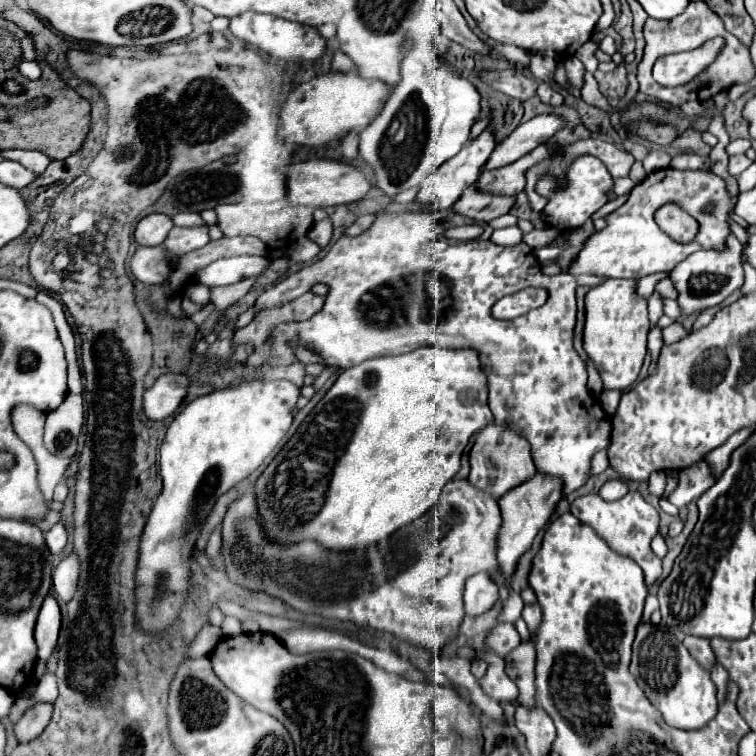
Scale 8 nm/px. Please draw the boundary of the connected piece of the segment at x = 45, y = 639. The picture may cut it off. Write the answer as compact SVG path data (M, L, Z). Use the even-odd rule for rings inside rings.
M47 596L43 600L43 606L37 616L35 624L35 642L37 642L37 656L41 660L47 660L57 644L59 636L59 626L61 626L61 610L59 604L53 596Z

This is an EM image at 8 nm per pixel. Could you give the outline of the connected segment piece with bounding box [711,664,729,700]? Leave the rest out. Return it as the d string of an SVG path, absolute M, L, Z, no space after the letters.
M715 664L715 668L711 670L711 680L715 682L715 686L719 690L719 700L723 700L725 698L725 692L727 692L727 680L729 680L729 676L723 670L721 664Z

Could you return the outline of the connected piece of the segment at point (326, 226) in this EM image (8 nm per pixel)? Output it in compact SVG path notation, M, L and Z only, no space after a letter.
M329 218L317 222L317 244L321 248L325 248L327 242L331 240L331 230L333 230L333 226L331 226L331 220Z

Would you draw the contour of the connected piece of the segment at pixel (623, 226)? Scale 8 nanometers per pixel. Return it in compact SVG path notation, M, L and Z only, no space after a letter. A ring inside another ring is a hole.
M663 168L657 172L647 174L643 182L639 182L629 200L609 214L607 228L593 234L585 248L579 252L577 260L571 264L571 274L597 274L603 278L641 278L647 274L657 272L671 272L681 260L697 250L725 250L725 240L731 234L729 226L729 212L735 208L737 196L731 196L727 190L727 182L717 176L713 170L677 170L677 168ZM663 204L677 204L681 210L691 214L699 222L699 232L687 244L675 242L667 236L655 222L655 210ZM715 204L713 214L705 214L703 206Z

